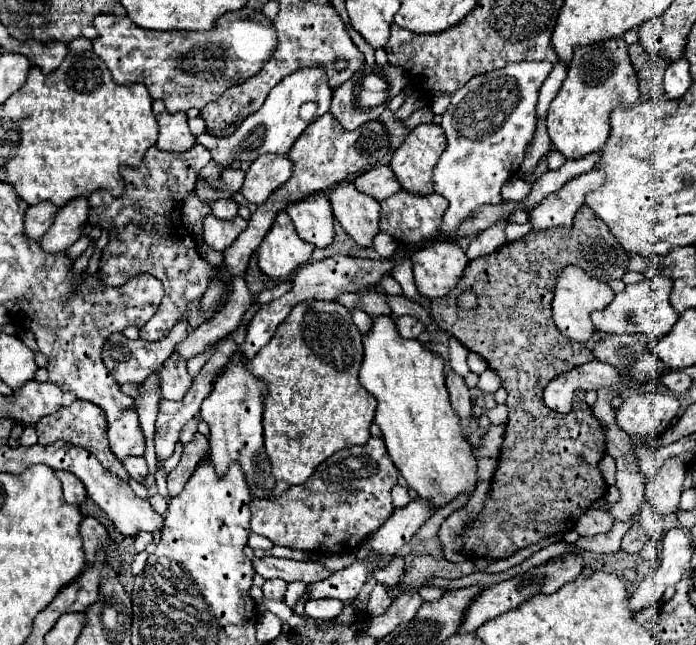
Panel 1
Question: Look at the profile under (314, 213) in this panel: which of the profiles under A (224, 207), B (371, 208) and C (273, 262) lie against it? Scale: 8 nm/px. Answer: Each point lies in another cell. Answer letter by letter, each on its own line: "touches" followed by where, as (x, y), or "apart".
A: apart
B: touches (331, 207)
C: touches (296, 230)

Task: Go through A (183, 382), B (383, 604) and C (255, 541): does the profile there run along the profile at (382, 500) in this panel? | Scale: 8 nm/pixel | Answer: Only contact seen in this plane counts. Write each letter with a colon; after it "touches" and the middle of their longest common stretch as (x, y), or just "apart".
A: apart
B: apart
C: touches (264, 536)

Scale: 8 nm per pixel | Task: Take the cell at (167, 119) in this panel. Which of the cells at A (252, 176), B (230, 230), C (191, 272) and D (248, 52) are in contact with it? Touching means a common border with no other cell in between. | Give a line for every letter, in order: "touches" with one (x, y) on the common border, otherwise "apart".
A: apart
B: apart
C: touches (173, 151)
D: touches (166, 107)

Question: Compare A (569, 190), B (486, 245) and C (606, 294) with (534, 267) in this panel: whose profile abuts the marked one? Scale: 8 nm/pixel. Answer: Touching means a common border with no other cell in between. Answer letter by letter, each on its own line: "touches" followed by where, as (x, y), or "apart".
A: touches (560, 225)
B: touches (489, 252)
C: touches (554, 293)

